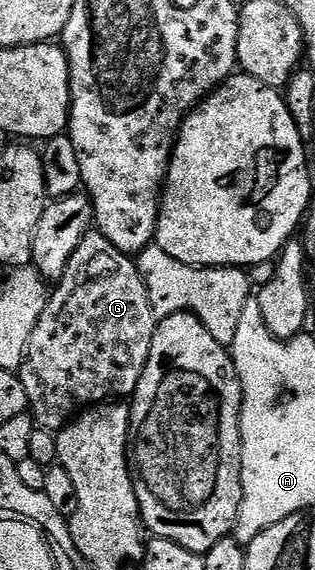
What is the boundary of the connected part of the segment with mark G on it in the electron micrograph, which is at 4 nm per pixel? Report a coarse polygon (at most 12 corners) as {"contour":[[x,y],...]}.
{"contour":[[86,234],[20,367],[63,430],[129,399],[160,319],[139,263]]}

